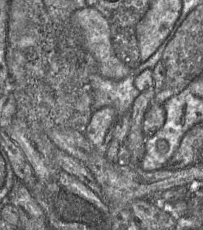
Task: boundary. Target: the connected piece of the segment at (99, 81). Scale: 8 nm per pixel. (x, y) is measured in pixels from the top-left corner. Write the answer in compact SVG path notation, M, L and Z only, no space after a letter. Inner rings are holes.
M132 69L131 74L122 80L108 79L101 76L100 74L90 74L88 76L88 80L89 88L93 92L92 110L96 111L100 108L109 106L115 109L118 118L125 114L131 113L133 103L141 93L134 85L135 70L136 69Z

